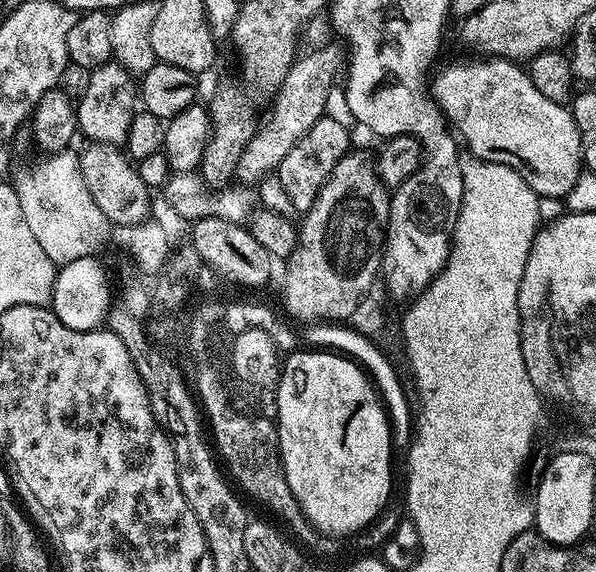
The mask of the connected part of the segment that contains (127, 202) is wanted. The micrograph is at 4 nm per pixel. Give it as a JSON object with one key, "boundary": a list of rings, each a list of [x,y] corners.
{"boundary":[[[91,143],[79,155],[80,171],[85,185],[98,200],[102,213],[112,224],[142,223],[151,210],[152,192],[141,181],[138,166],[122,150],[109,143]]]}

